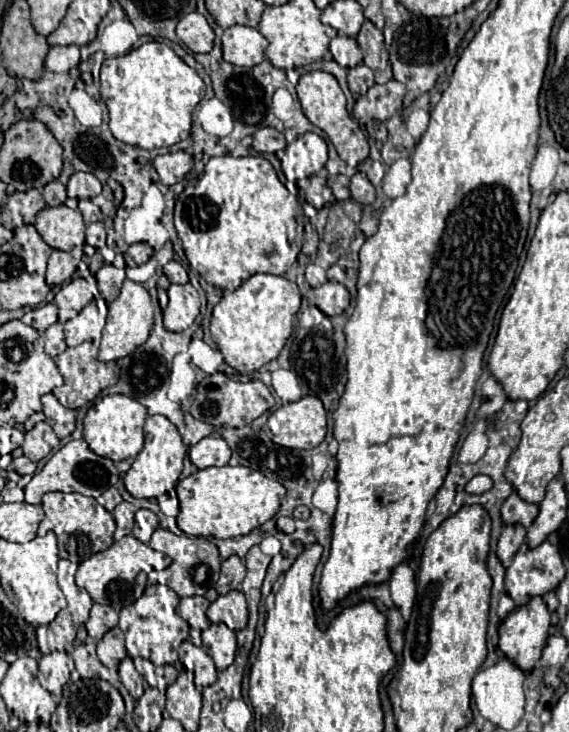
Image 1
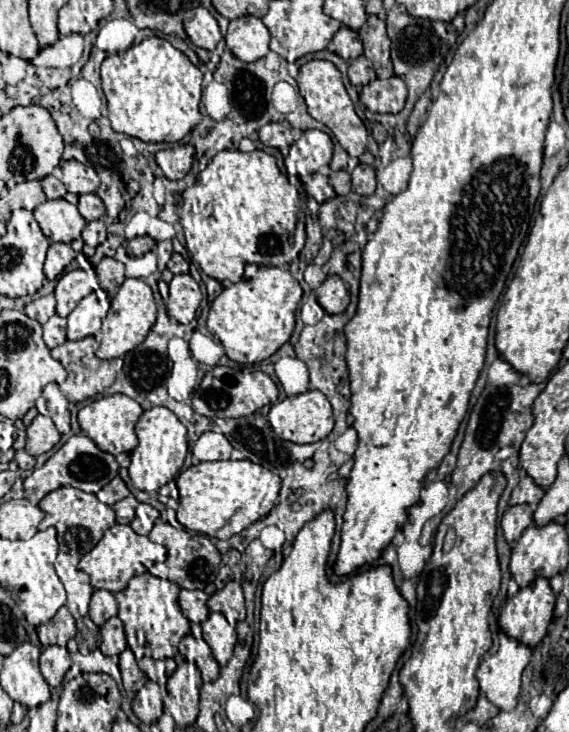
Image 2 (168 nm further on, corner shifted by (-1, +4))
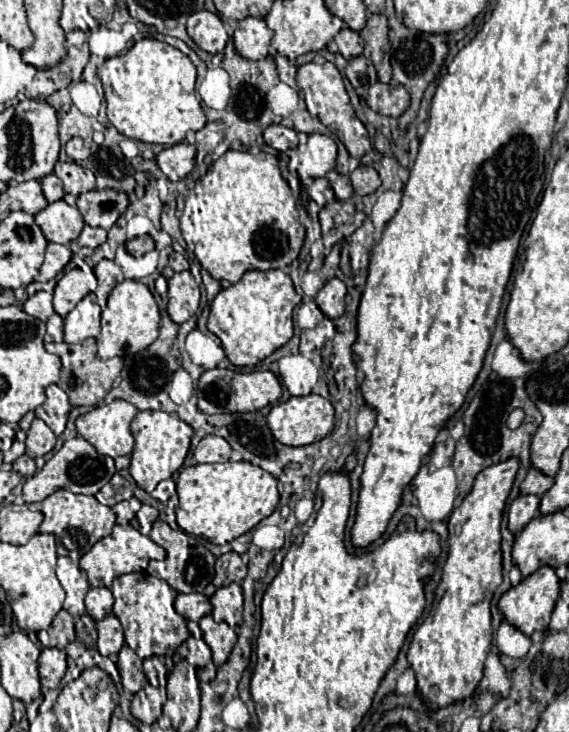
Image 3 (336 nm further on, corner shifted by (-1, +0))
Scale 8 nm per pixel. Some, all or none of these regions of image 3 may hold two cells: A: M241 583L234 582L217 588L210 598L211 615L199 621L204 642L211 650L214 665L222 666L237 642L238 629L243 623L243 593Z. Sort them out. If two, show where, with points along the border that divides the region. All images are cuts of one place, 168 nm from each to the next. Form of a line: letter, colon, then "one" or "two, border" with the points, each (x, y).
A: two, border (211, 615), (216, 621), (225, 621), (237, 630)

